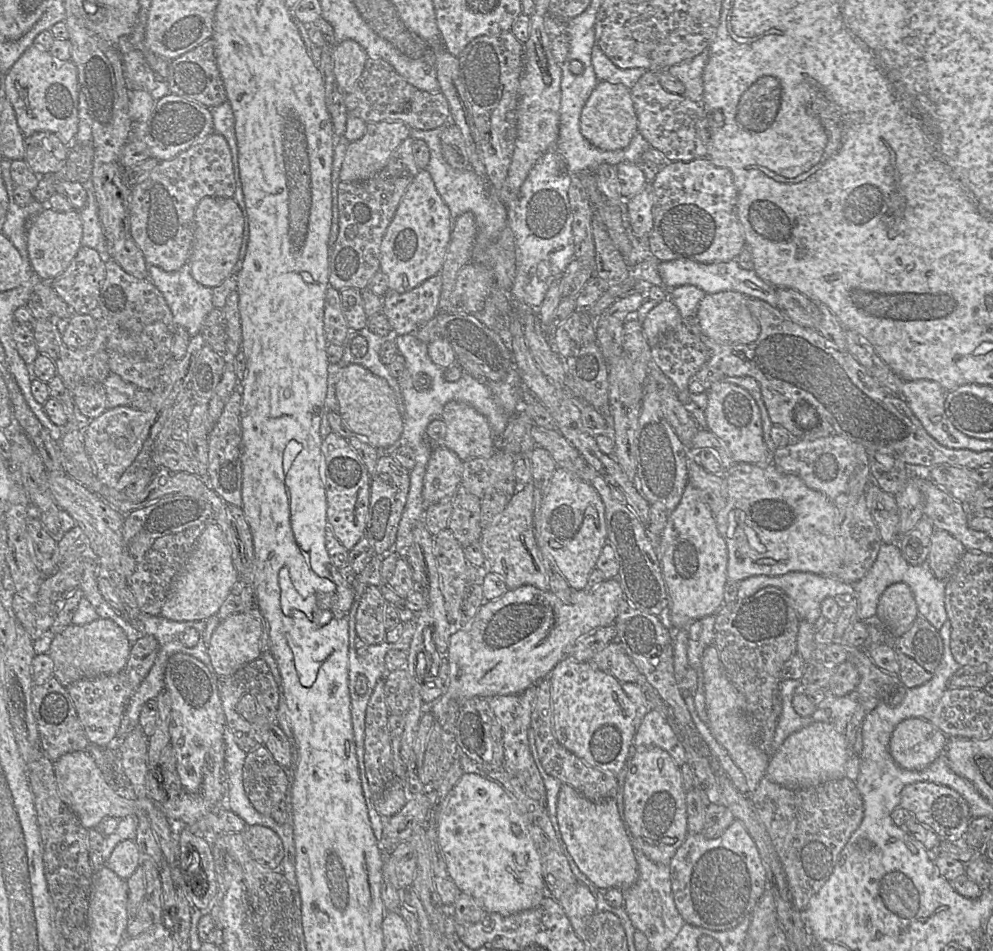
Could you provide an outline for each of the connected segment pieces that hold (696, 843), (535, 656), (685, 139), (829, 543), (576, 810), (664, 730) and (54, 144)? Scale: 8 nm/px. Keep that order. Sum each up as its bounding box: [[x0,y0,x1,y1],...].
[[668,819,767,931],[431,578,624,720],[630,71,709,162],[714,462,844,581],[556,784,638,890],[630,709,686,767],[25,132,69,176]]

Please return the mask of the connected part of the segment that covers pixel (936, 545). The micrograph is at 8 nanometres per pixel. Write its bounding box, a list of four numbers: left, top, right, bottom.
[927,529,967,582]

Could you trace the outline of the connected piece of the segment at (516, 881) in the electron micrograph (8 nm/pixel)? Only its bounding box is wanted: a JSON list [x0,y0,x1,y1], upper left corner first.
[437,773,546,915]

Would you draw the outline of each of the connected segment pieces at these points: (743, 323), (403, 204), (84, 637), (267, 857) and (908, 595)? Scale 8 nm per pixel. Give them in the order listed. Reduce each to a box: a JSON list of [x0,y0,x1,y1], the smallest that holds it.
[[695,291,760,344],[380,169,453,293],[48,618,131,687],[243,826,284,871],[874,583,918,639]]

